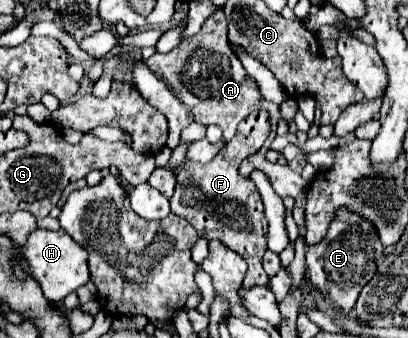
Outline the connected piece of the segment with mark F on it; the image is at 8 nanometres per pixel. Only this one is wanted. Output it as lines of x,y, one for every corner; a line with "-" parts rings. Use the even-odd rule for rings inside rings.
254,110
236,130
234,140
230,140
220,154
214,156
208,164
188,162
176,174
176,190
170,198
172,214
186,218
198,232
200,238
220,240
224,246
240,254
248,264
248,274
242,282
242,288
266,286
268,274
262,268
262,256
266,252
266,218
264,204
254,182
240,174
240,162
256,152
270,134
270,114
266,110

